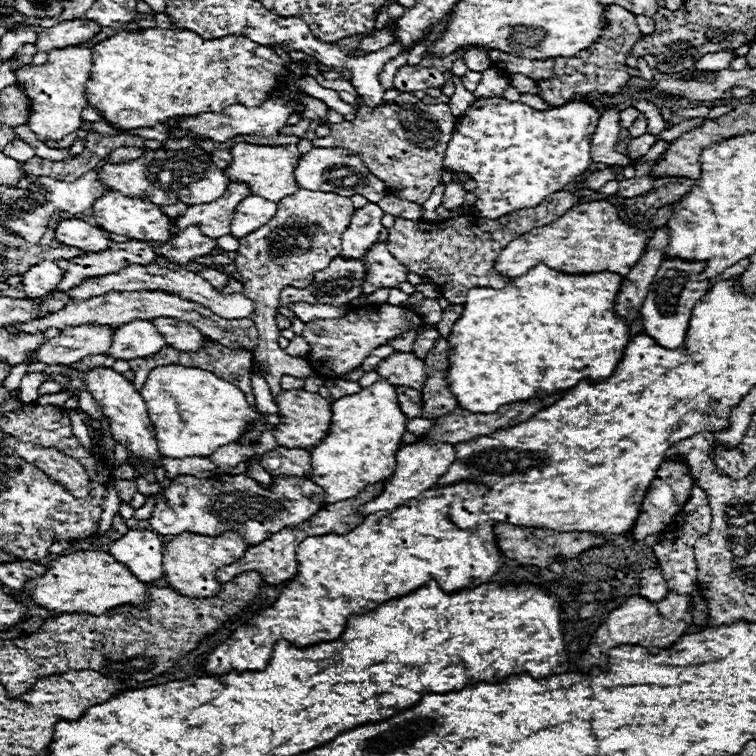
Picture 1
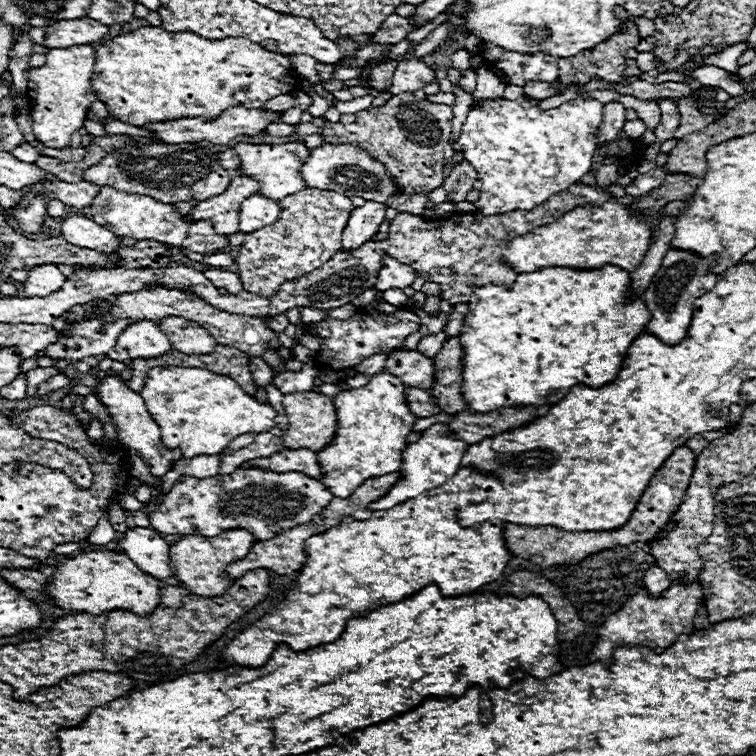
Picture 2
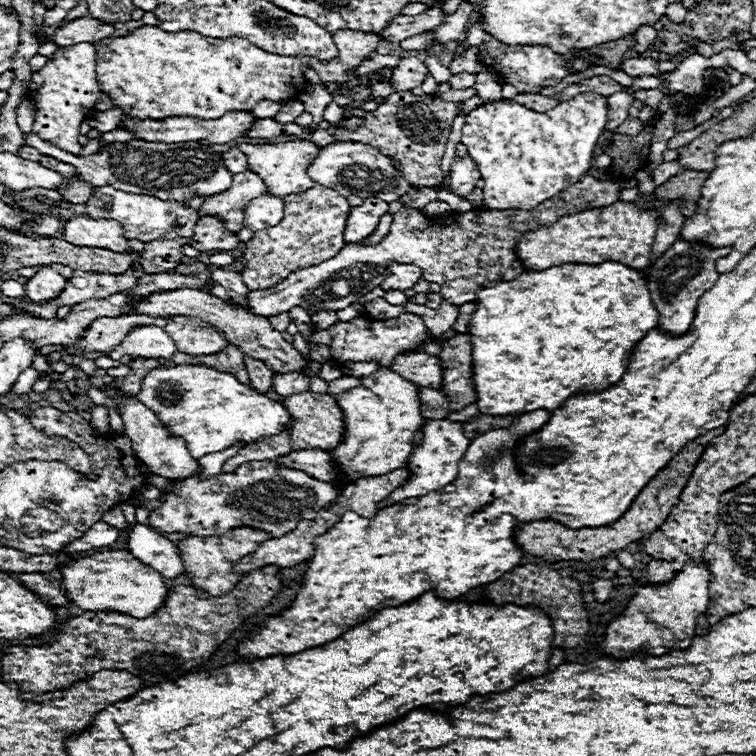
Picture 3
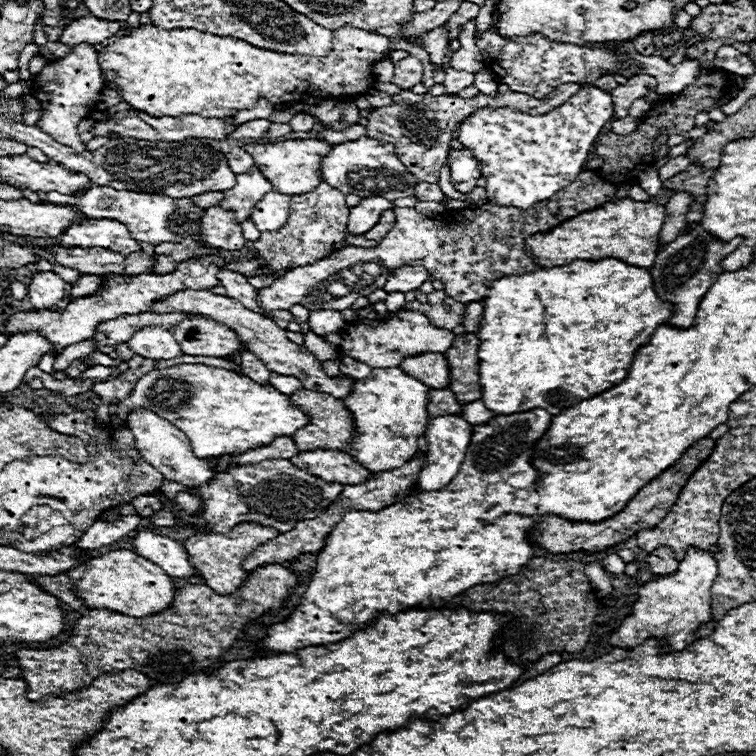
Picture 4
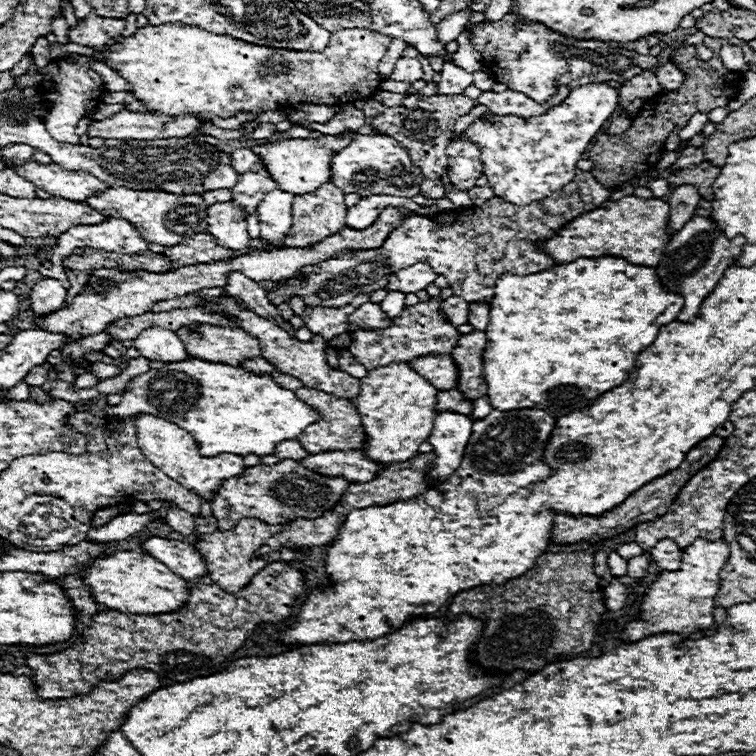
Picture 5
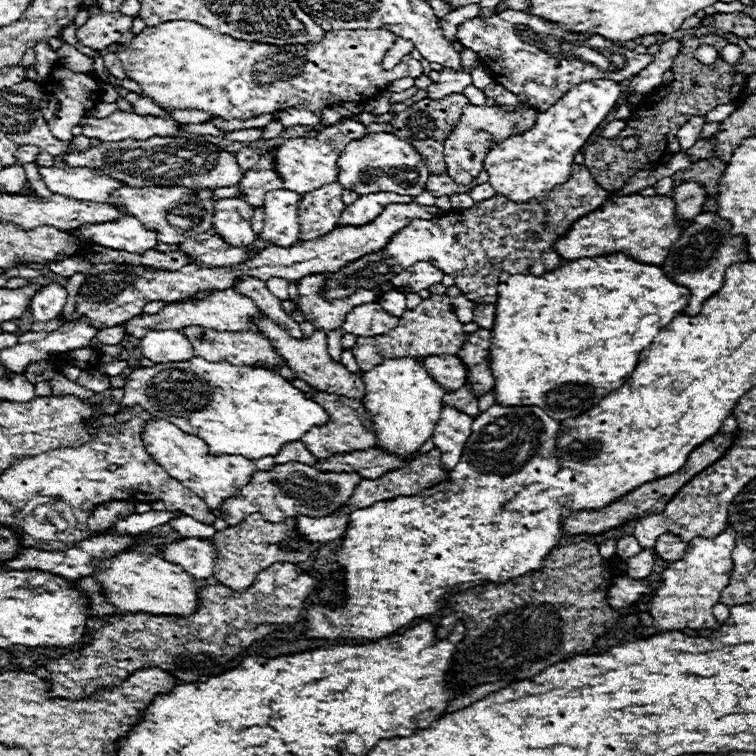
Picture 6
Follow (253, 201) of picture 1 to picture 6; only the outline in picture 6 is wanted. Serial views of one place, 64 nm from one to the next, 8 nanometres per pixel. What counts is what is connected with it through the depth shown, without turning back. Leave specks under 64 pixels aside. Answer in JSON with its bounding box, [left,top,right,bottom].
[260,190,300,246]

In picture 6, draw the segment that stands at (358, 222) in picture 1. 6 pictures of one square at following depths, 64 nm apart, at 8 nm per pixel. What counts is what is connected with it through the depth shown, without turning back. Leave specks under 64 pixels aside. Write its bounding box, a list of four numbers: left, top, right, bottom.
[340,192,410,226]

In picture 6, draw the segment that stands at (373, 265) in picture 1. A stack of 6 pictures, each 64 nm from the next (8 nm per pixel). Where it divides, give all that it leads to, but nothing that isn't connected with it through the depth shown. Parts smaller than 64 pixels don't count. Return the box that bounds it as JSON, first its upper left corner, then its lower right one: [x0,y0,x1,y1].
[390,262,444,292]

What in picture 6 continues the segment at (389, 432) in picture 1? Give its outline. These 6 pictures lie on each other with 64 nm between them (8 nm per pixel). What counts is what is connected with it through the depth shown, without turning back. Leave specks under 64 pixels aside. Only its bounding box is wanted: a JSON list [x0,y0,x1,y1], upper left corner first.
[362,358,444,456]

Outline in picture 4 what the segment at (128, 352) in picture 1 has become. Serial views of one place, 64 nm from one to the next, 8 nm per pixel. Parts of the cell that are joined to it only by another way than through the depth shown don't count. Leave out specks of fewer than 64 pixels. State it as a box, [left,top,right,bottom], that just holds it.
[126,326,182,360]

